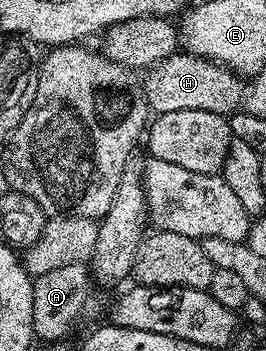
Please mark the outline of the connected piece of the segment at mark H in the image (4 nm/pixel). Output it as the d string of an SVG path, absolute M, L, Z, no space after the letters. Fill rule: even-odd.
M175 54L147 69L142 87L144 99L153 113L174 110L208 110L210 114L228 116L237 111L246 100L246 84L235 72L223 64L204 60L191 54Z

